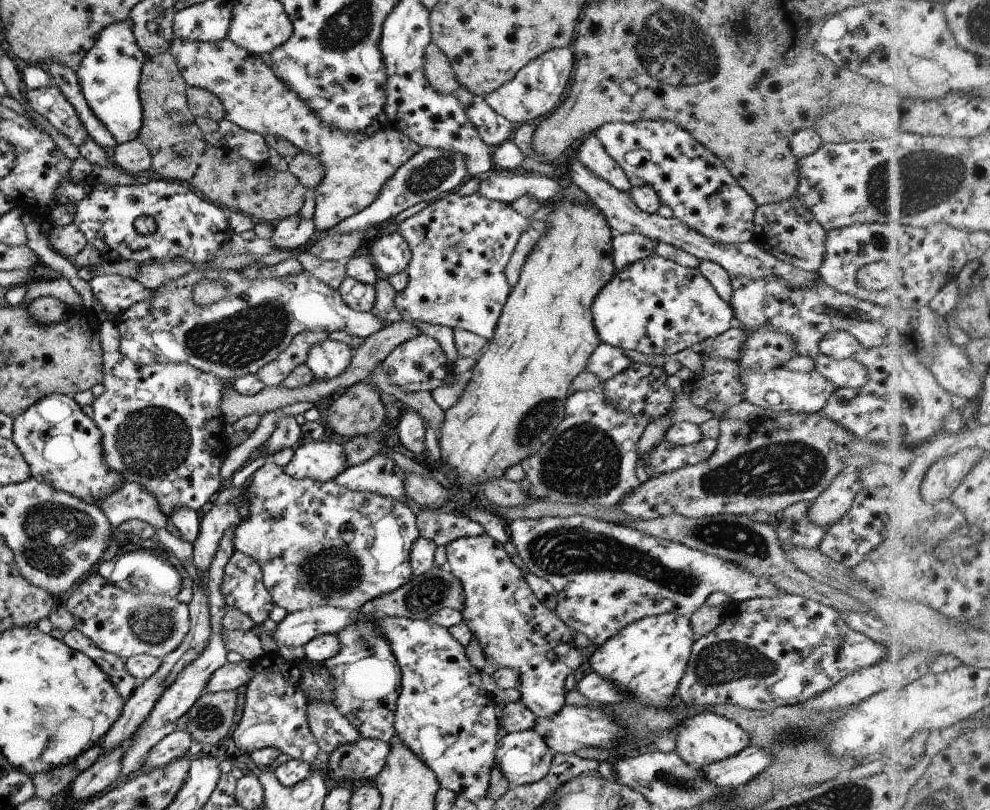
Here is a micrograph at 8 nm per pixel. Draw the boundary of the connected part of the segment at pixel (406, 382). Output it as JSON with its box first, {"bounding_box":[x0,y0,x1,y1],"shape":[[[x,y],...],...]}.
{"bounding_box":[380,333,453,392],"shape":[[[423,333],[397,345],[380,362],[380,365],[383,372],[389,376],[390,383],[407,392],[431,392],[444,382],[449,372],[453,372],[449,357],[443,352],[438,341]]]}

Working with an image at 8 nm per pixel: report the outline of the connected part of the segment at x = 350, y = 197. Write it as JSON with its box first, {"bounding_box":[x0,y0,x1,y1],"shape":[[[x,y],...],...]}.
{"bounding_box":[168,38,420,233],"shape":[[[173,38],[168,51],[175,59],[178,71],[187,87],[199,87],[214,94],[224,108],[224,118],[245,130],[259,133],[261,136],[271,134],[277,138],[289,140],[300,151],[317,158],[324,168],[324,175],[314,190],[314,212],[310,214],[314,230],[323,233],[338,225],[342,220],[361,212],[369,206],[385,181],[407,162],[420,148],[403,132],[384,125],[371,136],[345,133],[322,123],[308,106],[291,90],[288,89],[274,74],[273,71],[253,53],[239,48],[229,39],[214,43],[200,43],[193,40]]]}

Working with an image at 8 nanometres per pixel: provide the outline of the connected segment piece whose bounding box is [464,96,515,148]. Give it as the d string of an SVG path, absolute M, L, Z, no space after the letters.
M473 96L467 110L464 111L466 119L473 125L477 136L488 147L496 147L503 141L509 141L515 125L505 117L498 115L481 97Z

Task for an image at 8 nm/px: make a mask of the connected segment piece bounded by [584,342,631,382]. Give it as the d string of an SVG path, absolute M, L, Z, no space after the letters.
M600 342L589 355L584 370L603 382L607 377L621 372L630 362L621 354L621 349Z

